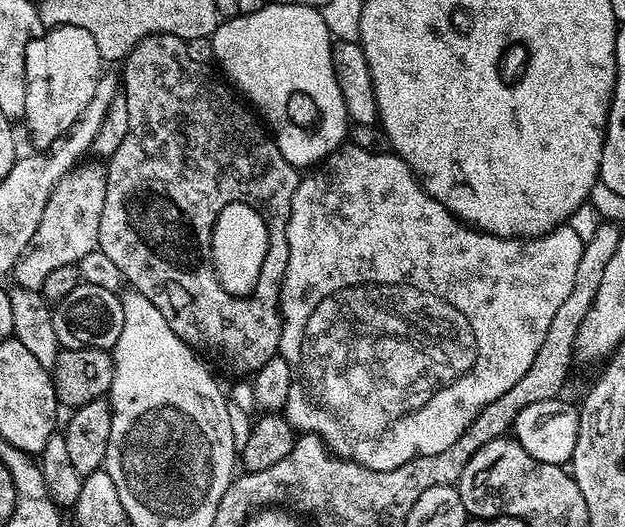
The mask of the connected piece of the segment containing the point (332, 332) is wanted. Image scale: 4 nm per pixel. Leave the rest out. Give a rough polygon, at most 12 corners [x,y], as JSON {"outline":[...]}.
{"outline":[[343,144],[286,225],[284,407],[391,470],[536,360],[583,235]]}

